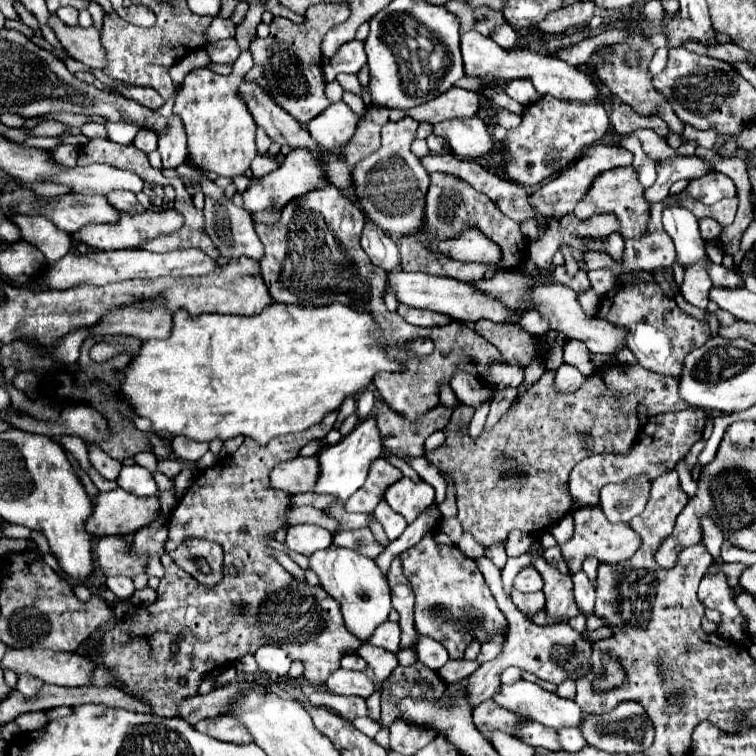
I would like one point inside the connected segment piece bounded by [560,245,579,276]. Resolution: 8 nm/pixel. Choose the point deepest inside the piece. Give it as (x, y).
(571, 265)

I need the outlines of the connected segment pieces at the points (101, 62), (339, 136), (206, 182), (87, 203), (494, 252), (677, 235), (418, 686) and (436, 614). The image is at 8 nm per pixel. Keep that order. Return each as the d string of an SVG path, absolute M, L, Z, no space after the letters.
M55 14L49 18L49 26L55 30L61 46L69 52L71 58L83 62L89 68L107 66L107 52L101 44L101 32L95 26L67 26Z
M339 102L323 110L317 118L313 118L307 128L315 142L319 142L325 150L335 150L341 154L341 146L353 138L353 130L357 130L359 116L353 114L347 104Z
M207 176L201 178L201 192L205 194L205 230L213 238L215 246L219 248L223 258L237 258L237 256L249 256L259 260L263 254L263 244L255 234L251 214L247 210L237 208L227 196L225 190L215 186L215 182Z
M65 194L59 202L41 206L41 214L69 234L75 234L89 224L117 224L121 220L121 212L113 208L105 196L81 194Z
M477 228L467 230L457 240L445 240L445 242L433 240L431 246L435 250L449 254L455 260L461 260L461 262L479 262L479 264L495 266L501 260L499 246L489 242L489 238L485 238Z
M673 204L665 206L663 226L675 242L677 260L683 268L705 258L705 242L699 234L697 218L691 212L687 212L687 208L679 208Z
M417 662L409 668L397 666L389 678L383 682L383 692L381 692L381 724L391 726L395 720L401 718L399 702L403 698L421 698L421 700L431 700L431 698L441 698L445 692L443 680L425 664Z
M427 534L417 546L401 554L403 574L415 592L415 630L441 642L451 660L461 660L471 642L485 642L493 634L507 634L509 622L499 610L495 598L483 580L473 558L467 558L457 546L439 546L433 534Z

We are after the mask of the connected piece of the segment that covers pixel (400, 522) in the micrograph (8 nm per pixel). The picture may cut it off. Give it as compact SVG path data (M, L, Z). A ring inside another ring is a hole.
M379 502L379 506L377 506L377 510L373 512L373 516L383 524L383 530L385 530L385 534L387 534L387 538L393 542L393 540L397 540L401 534L403 534L403 530L407 528L407 522L405 522L405 518L401 518L399 514L395 514L391 508L389 508L389 504L387 502Z

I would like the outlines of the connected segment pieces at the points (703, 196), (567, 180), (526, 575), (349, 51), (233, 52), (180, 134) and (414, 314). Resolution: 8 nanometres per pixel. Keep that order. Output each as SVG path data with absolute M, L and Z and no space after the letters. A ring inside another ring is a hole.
M709 172L697 180L691 180L691 184L685 188L681 198L695 198L703 204L715 204L721 198L735 198L737 196L737 186L733 180L725 174L719 172Z
M595 144L595 146L589 146L581 152L581 156L577 158L577 162L567 168L561 176L557 176L555 180L549 180L547 184L543 184L541 188L535 190L535 194L529 196L529 202L531 206L535 206L535 210L541 214L541 216L555 216L555 218L561 218L569 212L573 212L575 204L585 196L585 190L589 188L589 184L593 182L593 178L605 170L611 170L611 168L617 168L617 166L629 166L633 160L631 152L623 150L623 148L615 148L615 146L605 146L605 144Z
M525 566L515 578L515 588L521 592L539 592L543 588L543 580L533 566Z
M347 42L341 46L335 56L329 60L329 64L323 66L323 80L333 82L339 74L357 74L367 64L365 58L365 44L363 42Z
M235 38L211 42L205 50L207 50L211 62L215 62L215 64L233 64L241 54L241 48Z
M175 116L169 118L169 134L159 136L159 154L163 168L177 168L187 160L187 138L181 120Z
M405 304L397 306L397 314L413 326L443 326L445 322L451 322L443 314L429 314L429 310L413 310L411 306Z

